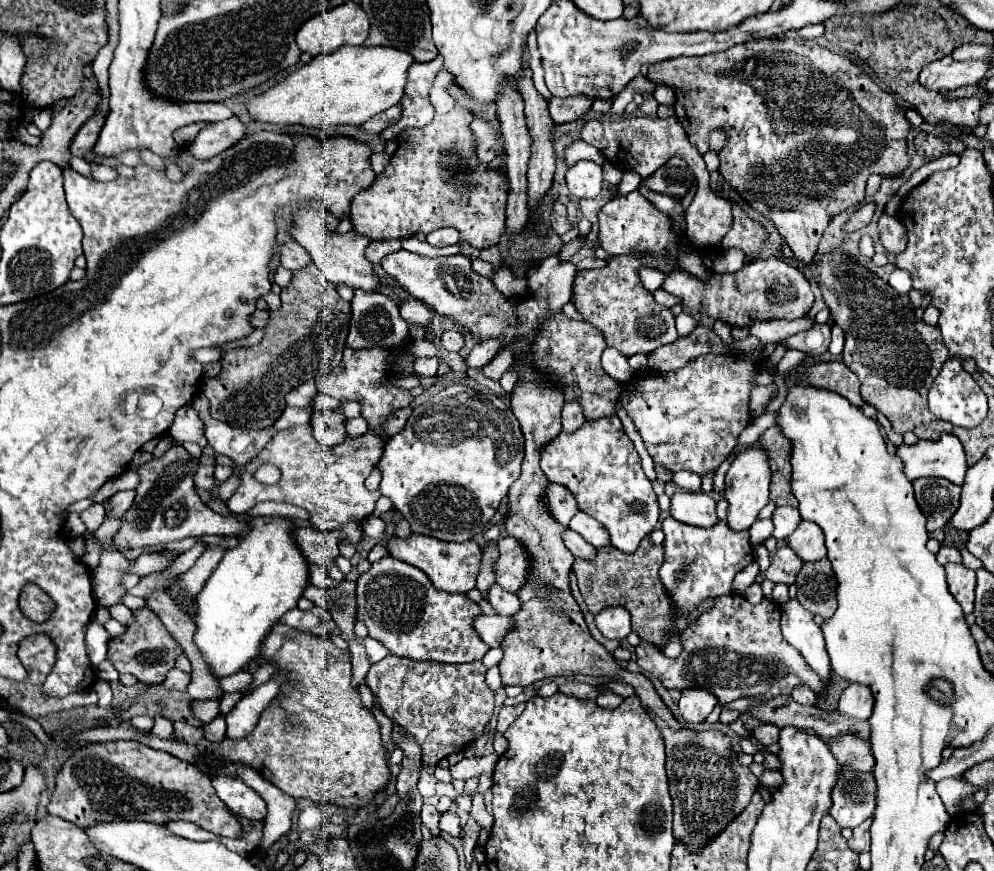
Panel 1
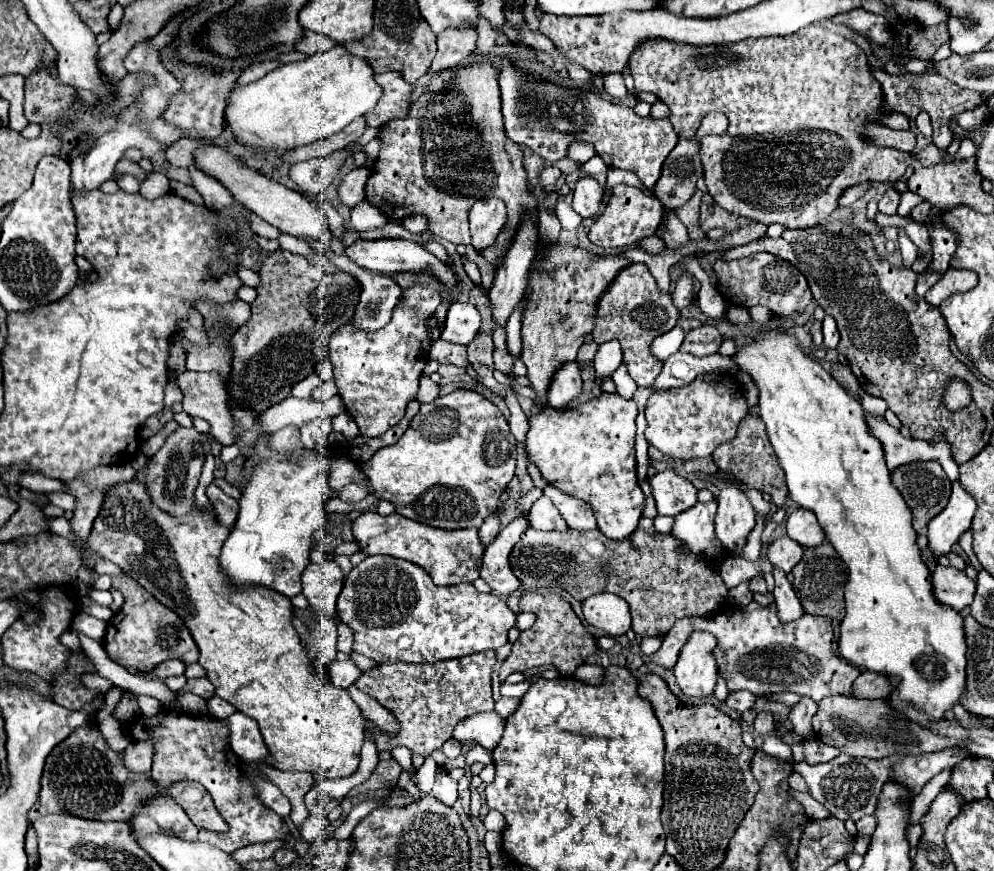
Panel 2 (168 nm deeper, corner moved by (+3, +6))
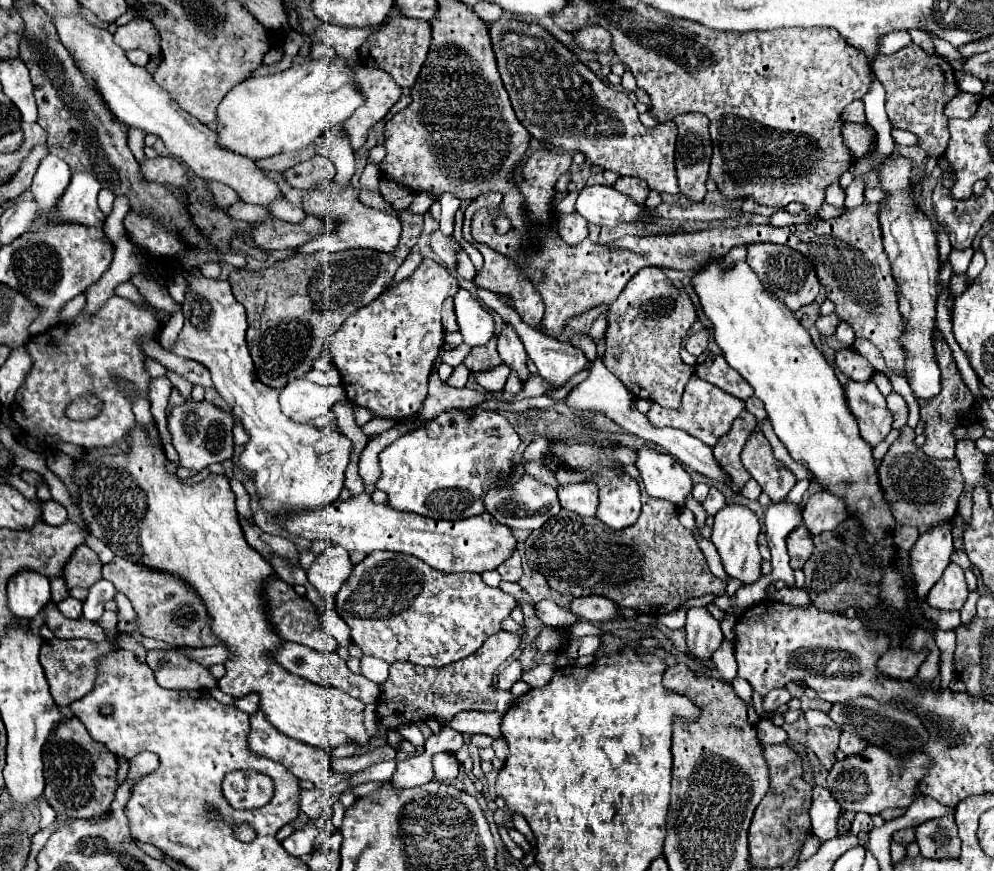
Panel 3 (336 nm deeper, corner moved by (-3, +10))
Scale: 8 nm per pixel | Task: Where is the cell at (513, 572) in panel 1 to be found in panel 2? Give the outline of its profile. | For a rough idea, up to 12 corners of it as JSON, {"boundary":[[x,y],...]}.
{"boundary":[[640,518],[624,540],[528,528],[528,588],[610,592],[664,636],[728,600],[712,560]]}

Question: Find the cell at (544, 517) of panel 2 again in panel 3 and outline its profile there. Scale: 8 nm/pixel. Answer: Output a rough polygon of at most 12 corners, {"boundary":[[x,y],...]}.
{"boundary":[[524,476],[488,494],[510,528],[536,530],[560,512],[556,488]]}

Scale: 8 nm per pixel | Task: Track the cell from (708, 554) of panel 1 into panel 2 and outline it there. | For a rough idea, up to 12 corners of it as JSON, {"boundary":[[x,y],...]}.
{"boundary":[[716,500],[674,516],[672,534],[698,558],[716,558]]}

